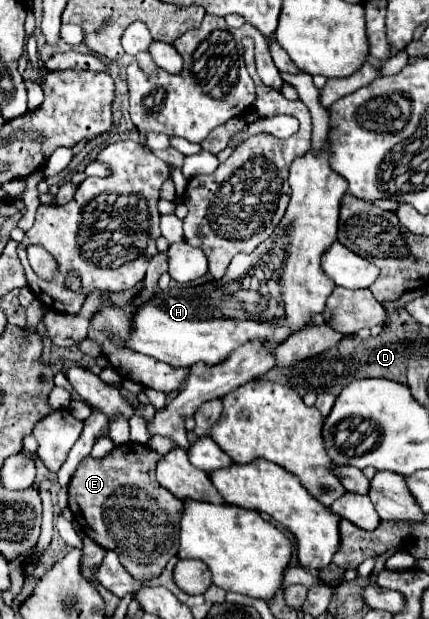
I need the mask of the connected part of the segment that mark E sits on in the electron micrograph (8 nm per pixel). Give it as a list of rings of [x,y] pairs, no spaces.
[[[129,442],[115,446],[105,458],[83,458],[69,482],[69,508],[83,532],[101,548],[117,552],[121,564],[139,580],[159,576],[167,562],[179,552],[179,510],[183,504],[155,480],[159,460],[161,456],[149,446]]]

